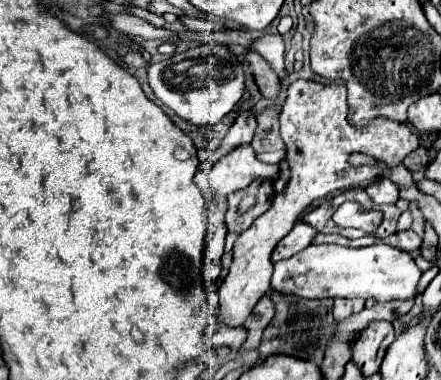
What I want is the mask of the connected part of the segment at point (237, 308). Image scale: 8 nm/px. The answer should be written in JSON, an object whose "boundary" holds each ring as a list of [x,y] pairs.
{"boundary":[[[303,78],[289,84],[279,122],[281,138],[287,146],[287,164],[291,178],[285,190],[273,198],[271,208],[263,216],[259,216],[251,224],[251,228],[239,234],[233,246],[231,270],[219,286],[219,310],[207,326],[207,338],[211,338],[219,330],[221,322],[227,326],[243,326],[257,300],[271,290],[271,254],[277,242],[291,232],[297,218],[315,200],[346,190],[346,173],[356,170],[348,169],[347,156],[351,152],[365,152],[385,162],[387,166],[397,166],[409,152],[419,148],[419,136],[415,130],[409,128],[409,124],[393,122],[389,118],[375,118],[365,128],[357,128],[349,124],[347,112],[347,90],[343,84],[321,84]]]}

